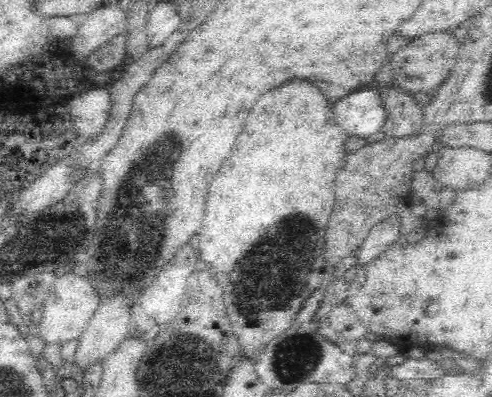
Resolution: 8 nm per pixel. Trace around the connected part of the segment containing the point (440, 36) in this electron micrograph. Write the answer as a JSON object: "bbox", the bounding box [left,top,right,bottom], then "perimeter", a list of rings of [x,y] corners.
{"bbox":[392,31,461,93],"perimeter":[[[435,31],[415,37],[393,55],[392,73],[396,85],[408,93],[437,90],[448,78],[461,45],[452,31]]]}

